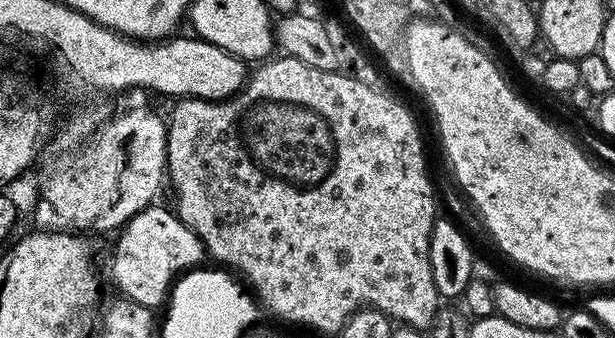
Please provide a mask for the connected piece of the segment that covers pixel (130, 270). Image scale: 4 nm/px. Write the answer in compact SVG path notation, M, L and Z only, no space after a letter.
M160 203L147 205L141 213L135 213L118 236L112 253L112 281L125 298L150 310L165 304L178 275L197 268L206 257L198 235L186 228L171 208L163 209Z

